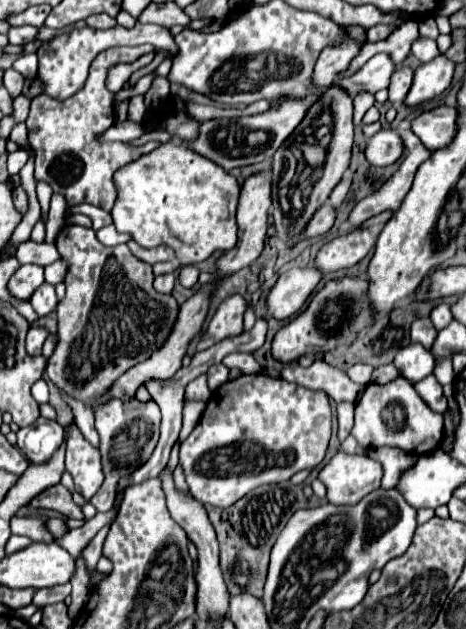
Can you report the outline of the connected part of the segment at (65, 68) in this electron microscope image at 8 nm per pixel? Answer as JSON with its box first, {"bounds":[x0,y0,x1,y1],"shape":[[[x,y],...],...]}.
{"bounds":[39,22,177,100],"shape":[[[137,22],[131,30],[123,26],[115,26],[111,30],[93,30],[93,28],[81,28],[71,30],[67,34],[59,34],[53,40],[41,44],[39,48],[39,78],[45,84],[45,94],[65,100],[67,96],[73,96],[83,88],[89,72],[89,64],[93,62],[93,56],[107,48],[115,46],[141,46],[141,44],[153,44],[157,50],[167,50],[171,54],[177,54],[177,44],[167,28],[157,24],[141,24]]]}

